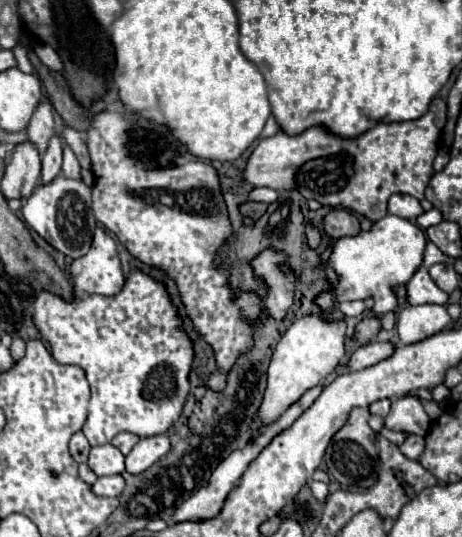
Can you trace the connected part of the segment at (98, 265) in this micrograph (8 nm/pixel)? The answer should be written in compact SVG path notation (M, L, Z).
M96 228L90 252L74 260L70 272L74 290L88 294L112 296L124 286L124 272L116 252L116 242L102 228Z

